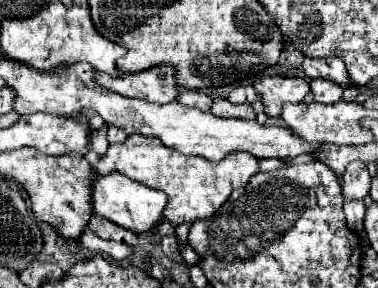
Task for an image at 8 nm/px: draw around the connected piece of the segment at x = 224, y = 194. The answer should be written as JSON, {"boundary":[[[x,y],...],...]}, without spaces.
{"boundary":[[[140,134],[128,136],[128,140],[122,144],[110,144],[104,156],[90,152],[86,154],[86,158],[98,174],[108,174],[116,170],[130,180],[164,192],[168,196],[168,222],[174,226],[210,218],[230,198],[232,190],[246,186],[248,178],[260,172],[258,160],[246,152],[230,154],[222,162],[208,162],[200,156],[184,156],[176,150],[168,150],[168,146],[160,144],[160,138],[156,136]]]}

